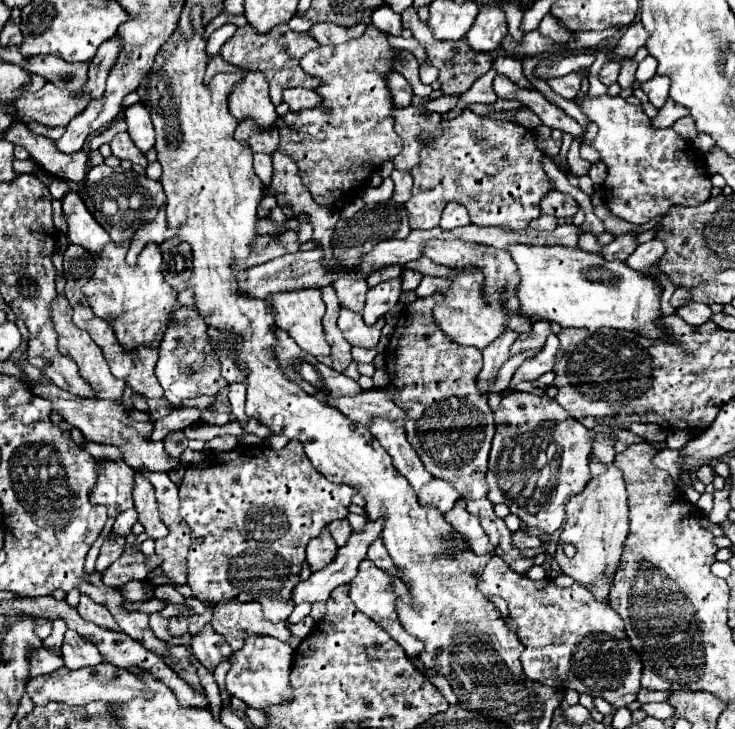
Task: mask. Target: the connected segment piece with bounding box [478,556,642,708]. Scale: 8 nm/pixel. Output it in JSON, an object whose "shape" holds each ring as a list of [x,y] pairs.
{"shape":[[[492,556],[479,578],[478,589],[484,596],[500,596],[502,600],[506,600],[510,618],[518,624],[518,638],[524,644],[524,654],[520,656],[520,662],[524,674],[530,680],[554,686],[558,690],[572,688],[580,694],[590,694],[592,698],[600,696],[618,708],[628,706],[636,700],[636,692],[640,688],[642,662],[624,634],[624,622],[606,602],[596,600],[594,594],[580,582],[574,582],[570,588],[560,588],[554,584],[552,578],[530,580],[528,576],[520,576],[514,570],[510,570],[500,556]]]}

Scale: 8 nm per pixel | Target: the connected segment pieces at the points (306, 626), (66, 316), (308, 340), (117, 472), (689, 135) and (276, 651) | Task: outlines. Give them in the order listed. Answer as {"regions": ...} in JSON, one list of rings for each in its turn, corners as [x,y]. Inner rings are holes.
{"regions":[[[[310,616],[306,620],[300,620],[298,624],[288,624],[288,628],[292,630],[292,634],[298,636],[298,638],[306,638],[310,634],[312,626],[314,626],[314,620]]],[[[58,294],[56,298],[56,306],[52,306],[52,320],[56,322],[56,332],[58,332],[58,350],[64,354],[64,356],[70,356],[76,364],[78,364],[78,372],[80,376],[92,386],[92,390],[96,392],[98,398],[108,398],[108,400],[120,400],[122,394],[124,394],[124,388],[126,384],[118,378],[112,376],[104,356],[102,356],[102,350],[92,342],[92,338],[88,336],[86,330],[80,330],[74,326],[72,322],[72,308],[68,304],[68,300]]],[[[304,288],[304,290],[296,290],[296,292],[270,294],[268,302],[272,302],[272,310],[276,310],[276,326],[286,330],[304,352],[312,354],[314,358],[330,356],[330,344],[326,342],[324,330],[322,330],[324,302],[320,298],[318,288]]],[[[108,462],[104,470],[98,468],[96,486],[90,490],[90,502],[106,506],[108,516],[116,518],[116,514],[134,508],[132,488],[134,470],[124,462]]],[[[680,118],[678,122],[674,122],[672,130],[674,130],[680,138],[684,138],[684,140],[694,140],[694,138],[698,136],[698,132],[696,132],[696,128],[694,128],[692,118]]],[[[256,636],[256,638],[244,640],[244,646],[230,656],[232,668],[226,676],[228,692],[244,700],[246,706],[262,710],[262,712],[292,700],[294,696],[294,688],[290,684],[292,654],[294,650],[286,642],[280,642],[272,636]]]]}

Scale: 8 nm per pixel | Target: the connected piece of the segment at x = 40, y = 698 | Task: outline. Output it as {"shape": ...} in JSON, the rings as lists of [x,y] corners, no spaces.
{"shape":[[[108,662],[98,664],[96,668],[80,668],[80,670],[68,670],[66,666],[54,670],[52,674],[36,676],[30,678],[26,684],[26,694],[32,698],[36,706],[48,704],[48,702],[64,702],[64,704],[88,704],[92,700],[102,700],[102,702],[128,702],[128,698],[134,698],[136,694],[148,694],[144,686],[140,686],[140,680],[134,678],[134,674],[126,670],[118,670]]]}

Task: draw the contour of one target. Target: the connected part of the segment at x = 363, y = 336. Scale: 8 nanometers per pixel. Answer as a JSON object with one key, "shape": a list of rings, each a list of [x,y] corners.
{"shape":[[[342,310],[340,318],[338,318],[338,328],[352,346],[376,348],[382,328],[384,328],[384,318],[380,318],[374,326],[366,326],[360,314],[350,312],[350,310]]]}

